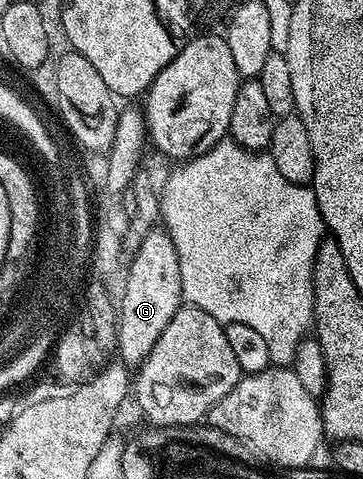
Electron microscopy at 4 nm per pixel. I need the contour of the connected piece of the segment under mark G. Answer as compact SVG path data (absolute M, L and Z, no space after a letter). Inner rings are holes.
M153 226L145 234L144 239L135 245L135 248L136 257L133 258L132 265L128 268L128 277L124 280L124 293L121 294L120 298L118 296L118 315L116 318L115 355L118 357L119 363L125 364L130 370L135 370L140 367L142 362L146 362L150 350L154 350L154 342L158 342L162 330L166 330L166 326L170 326L170 318L174 318L174 314L182 307L184 300L178 254L174 250L174 242L170 238L170 234L163 227Z

